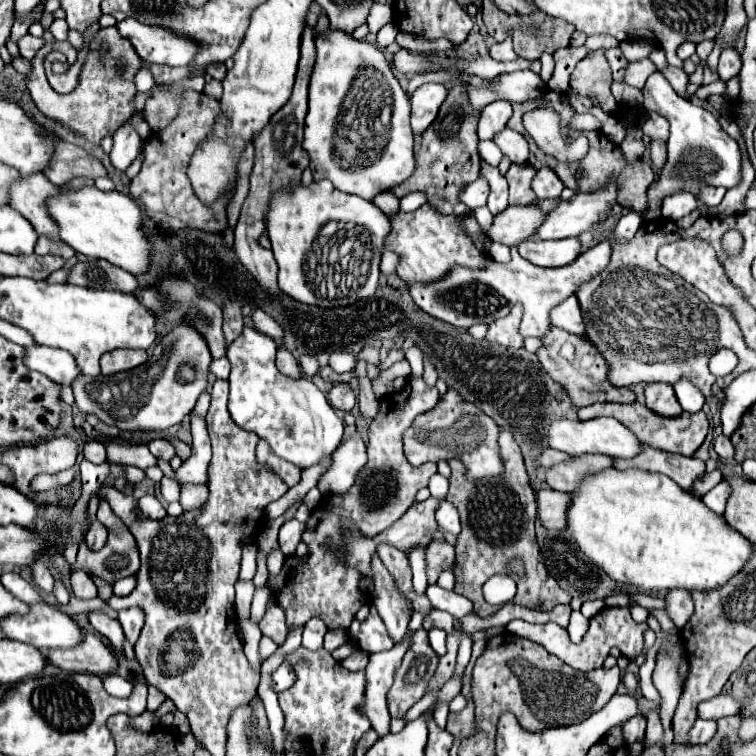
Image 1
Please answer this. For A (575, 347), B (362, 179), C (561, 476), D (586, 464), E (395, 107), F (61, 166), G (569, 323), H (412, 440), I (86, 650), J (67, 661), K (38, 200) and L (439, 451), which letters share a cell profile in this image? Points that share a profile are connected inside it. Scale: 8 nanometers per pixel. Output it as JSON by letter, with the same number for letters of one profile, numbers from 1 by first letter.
{"A":1,"B":2,"C":3,"D":3,"E":2,"F":4,"G":5,"H":6,"I":7,"J":7,"K":8,"L":6}

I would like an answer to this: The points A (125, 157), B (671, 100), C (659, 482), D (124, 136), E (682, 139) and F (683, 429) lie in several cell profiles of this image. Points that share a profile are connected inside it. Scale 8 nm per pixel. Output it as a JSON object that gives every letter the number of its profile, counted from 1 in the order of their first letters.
{"A":1,"B":2,"C":3,"D":1,"E":2,"F":4}

